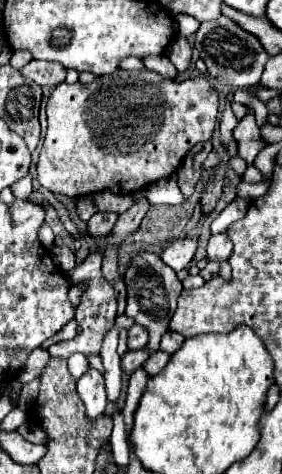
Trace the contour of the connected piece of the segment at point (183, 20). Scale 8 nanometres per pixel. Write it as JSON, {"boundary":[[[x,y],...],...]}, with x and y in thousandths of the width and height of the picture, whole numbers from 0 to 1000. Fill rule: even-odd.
{"boundary":[[[621,34],[621,63],[642,76],[691,72],[706,63],[706,42],[684,42],[684,34]]]}

